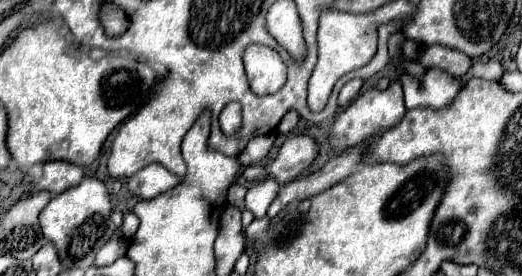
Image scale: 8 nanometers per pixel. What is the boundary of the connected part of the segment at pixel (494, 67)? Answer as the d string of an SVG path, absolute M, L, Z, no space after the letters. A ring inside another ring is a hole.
M477 60L469 72L461 78L461 82L465 84L469 78L487 78L487 80L499 80L503 76L503 66L497 60Z

